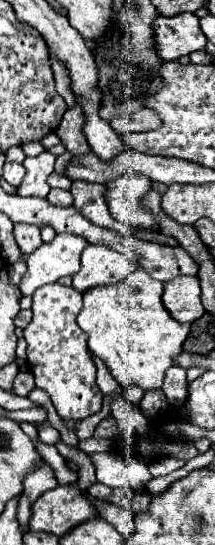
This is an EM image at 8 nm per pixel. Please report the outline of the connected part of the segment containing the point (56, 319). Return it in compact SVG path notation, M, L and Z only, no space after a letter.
M60 283L44 285L32 295L32 321L24 327L24 339L28 343L26 361L30 371L34 373L36 387L40 387L50 395L56 413L66 421L70 417L88 417L102 409L102 393L96 385L96 365L86 347L86 335L76 325L76 317L80 311L82 311L82 293L74 291L72 287L64 287Z

